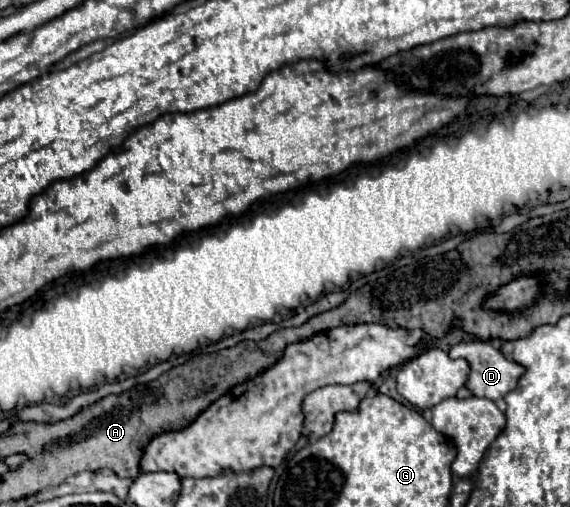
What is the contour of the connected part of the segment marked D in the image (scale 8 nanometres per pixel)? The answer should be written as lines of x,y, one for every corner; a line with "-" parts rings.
469,341
469,343
457,343
451,347
449,351
451,359
465,359
471,367
469,379
465,383
465,387
475,395
475,397
487,397
491,401
501,401
509,391
513,391
513,387
517,387
519,377
523,375
523,367
515,361
509,361
503,357
503,353
499,349
493,349
487,341

